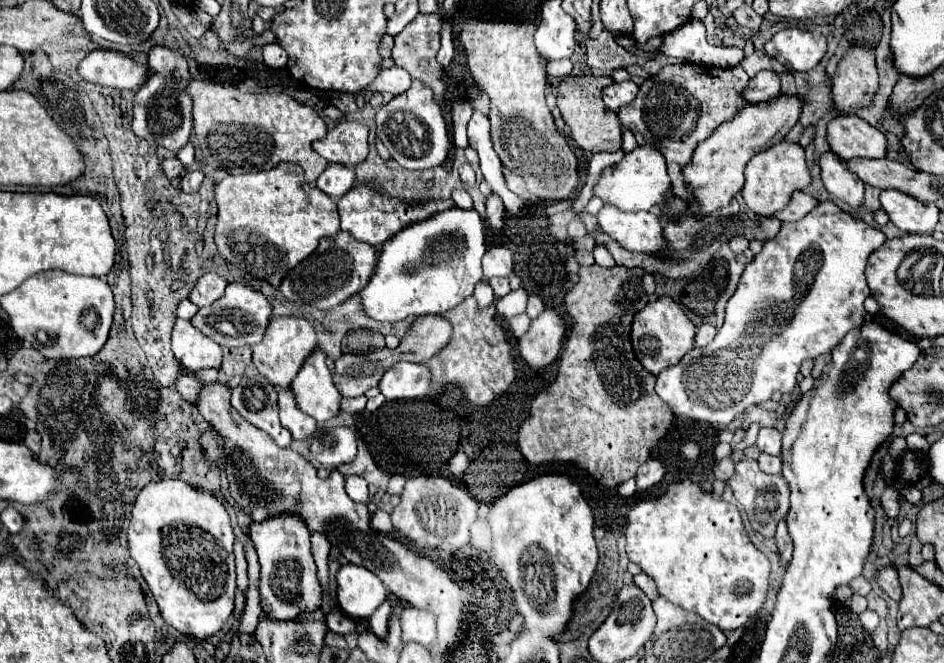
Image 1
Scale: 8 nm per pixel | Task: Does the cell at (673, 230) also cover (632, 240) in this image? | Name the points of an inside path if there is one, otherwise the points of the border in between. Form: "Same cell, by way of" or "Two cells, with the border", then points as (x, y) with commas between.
Two cells, with the border (597, 216), (600, 227), (625, 250), (668, 256), (669, 251), (662, 233), (662, 219)

